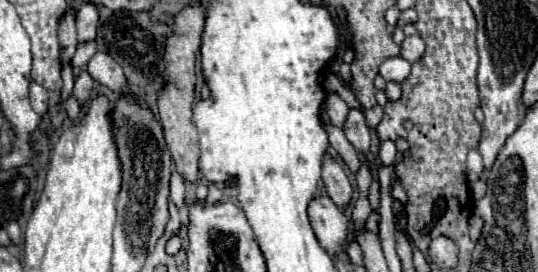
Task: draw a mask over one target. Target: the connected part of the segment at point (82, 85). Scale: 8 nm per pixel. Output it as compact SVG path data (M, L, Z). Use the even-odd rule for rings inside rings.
M83 71L77 79L75 79L75 89L73 89L73 95L77 97L79 105L85 107L89 103L89 97L91 97L91 91L93 91L93 85L95 81L91 79L91 75L87 71Z

